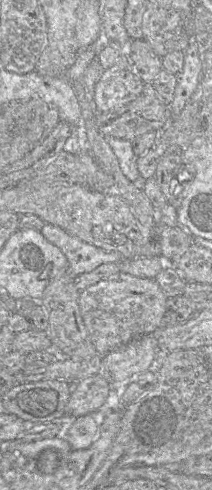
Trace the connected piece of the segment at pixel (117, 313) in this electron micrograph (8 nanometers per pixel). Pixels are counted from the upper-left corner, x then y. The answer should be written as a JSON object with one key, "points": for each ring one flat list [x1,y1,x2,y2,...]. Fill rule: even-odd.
{"points":[[122,271,79,293,81,316,91,342,102,356,162,328,167,300,168,297,155,279,137,277]]}

